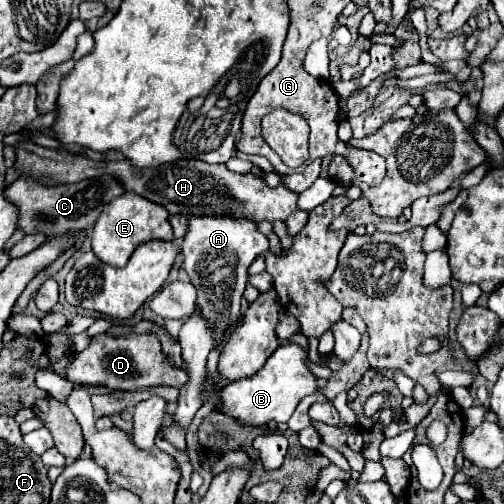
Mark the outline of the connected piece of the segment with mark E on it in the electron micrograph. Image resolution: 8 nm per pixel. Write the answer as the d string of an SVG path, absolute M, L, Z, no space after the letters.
M126 191L124 195L112 199L104 211L100 213L100 217L94 223L92 229L92 251L94 255L108 265L114 267L124 267L132 255L132 251L142 243L142 241L150 241L150 239L164 239L164 241L172 241L174 233L168 221L168 211L162 205L156 205L132 191Z

